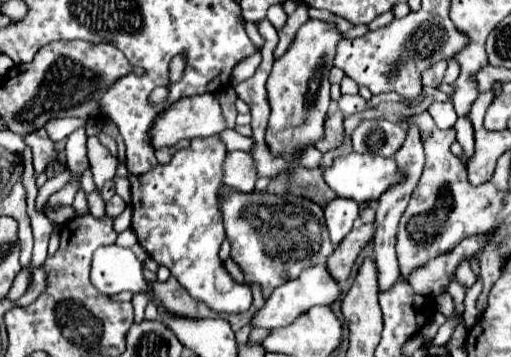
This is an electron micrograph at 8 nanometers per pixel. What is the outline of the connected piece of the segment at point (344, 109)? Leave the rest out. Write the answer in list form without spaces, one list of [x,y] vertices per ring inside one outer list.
[[[341,95],[339,101],[337,101],[337,107],[345,117],[349,117],[351,113],[363,111],[367,107],[367,101],[363,97],[359,97],[359,95]]]

